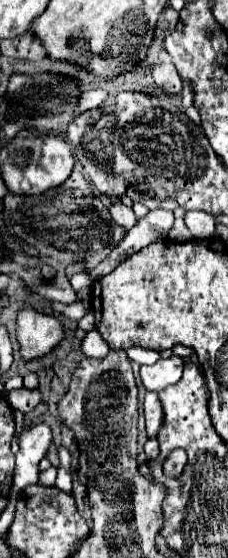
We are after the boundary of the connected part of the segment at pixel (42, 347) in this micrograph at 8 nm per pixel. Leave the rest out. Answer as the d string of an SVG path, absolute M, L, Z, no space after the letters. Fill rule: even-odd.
M25 308L17 316L17 340L23 358L37 358L53 350L63 338L63 326L57 318Z

